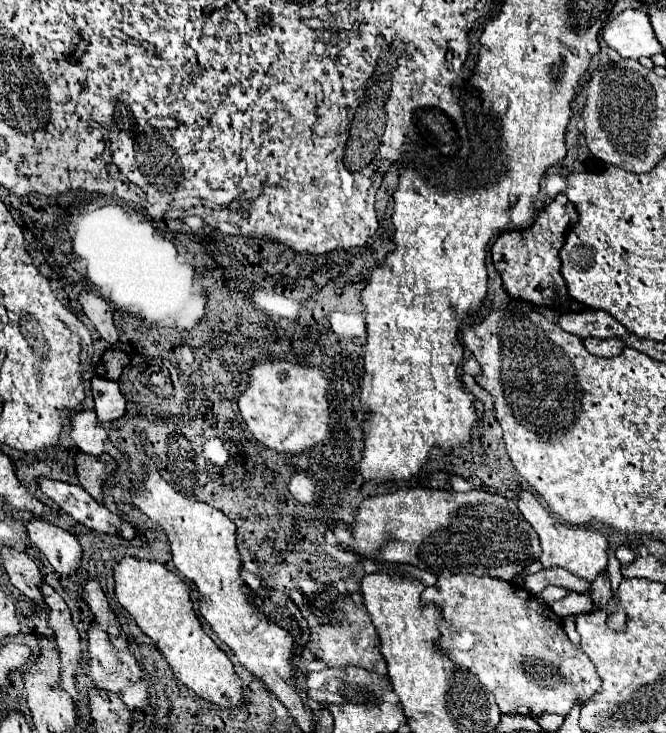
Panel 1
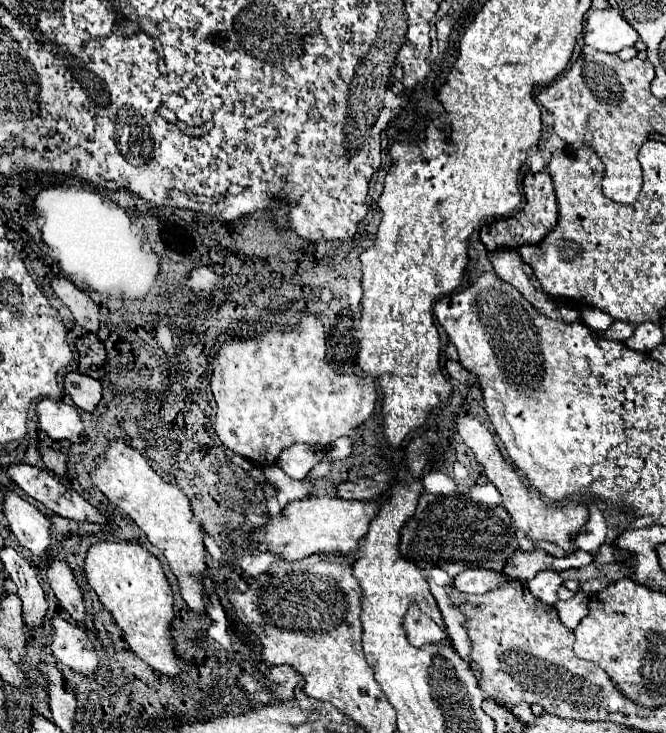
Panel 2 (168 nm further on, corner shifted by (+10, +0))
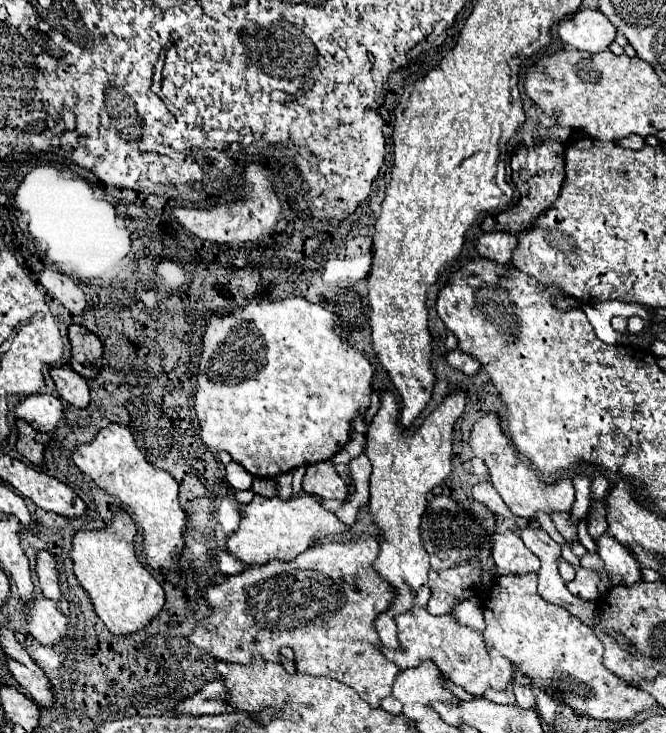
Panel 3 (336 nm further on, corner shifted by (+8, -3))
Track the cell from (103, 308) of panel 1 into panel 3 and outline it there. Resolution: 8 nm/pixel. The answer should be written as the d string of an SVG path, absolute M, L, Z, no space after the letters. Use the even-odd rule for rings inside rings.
M42 269L38 273L38 283L52 295L56 297L72 315L82 315L86 307L86 297L82 289L74 283L72 277L52 271L52 269Z

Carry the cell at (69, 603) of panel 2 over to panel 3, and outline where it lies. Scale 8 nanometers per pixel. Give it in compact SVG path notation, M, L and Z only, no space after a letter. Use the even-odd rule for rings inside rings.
M38 551L36 553L36 573L38 573L38 583L42 593L56 601L56 607L60 613L68 615L68 601L60 593L58 585L58 569L56 569L56 559L48 551Z

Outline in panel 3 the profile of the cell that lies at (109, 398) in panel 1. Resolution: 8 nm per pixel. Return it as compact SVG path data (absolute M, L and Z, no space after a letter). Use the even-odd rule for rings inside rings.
M52 367L50 377L56 385L58 395L68 401L74 407L88 407L90 403L90 389L88 381L82 379L78 373L74 373L70 367Z

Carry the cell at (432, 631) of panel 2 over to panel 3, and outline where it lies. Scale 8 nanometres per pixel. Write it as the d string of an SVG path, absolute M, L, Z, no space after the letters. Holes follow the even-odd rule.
M414 607L402 615L396 615L394 621L398 627L400 645L398 649L386 649L382 655L402 671L418 667L422 661L432 661L442 677L464 687L474 697L484 697L484 691L488 687L496 691L510 689L512 661L506 657L490 657L480 631L460 625L452 615L434 617L422 607Z

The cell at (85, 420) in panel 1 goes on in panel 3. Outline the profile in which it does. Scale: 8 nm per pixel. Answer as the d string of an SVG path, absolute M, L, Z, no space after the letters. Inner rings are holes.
M50 393L30 395L16 403L14 415L28 421L36 431L50 433L62 421L62 401Z

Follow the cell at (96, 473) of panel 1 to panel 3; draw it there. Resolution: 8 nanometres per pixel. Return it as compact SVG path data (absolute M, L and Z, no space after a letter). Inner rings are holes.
M16 419L16 427L18 427L18 441L16 441L18 453L36 465L42 465L44 447L48 445L48 435L32 429L22 419Z

